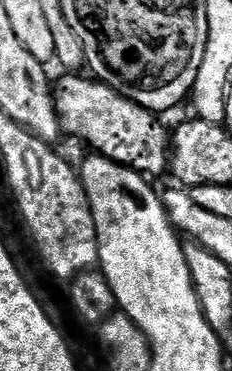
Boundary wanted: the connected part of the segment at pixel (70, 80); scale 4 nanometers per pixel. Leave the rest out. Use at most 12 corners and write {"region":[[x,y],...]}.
{"region":[[93,77],[53,83],[58,123],[143,176],[167,173],[155,111]]}

